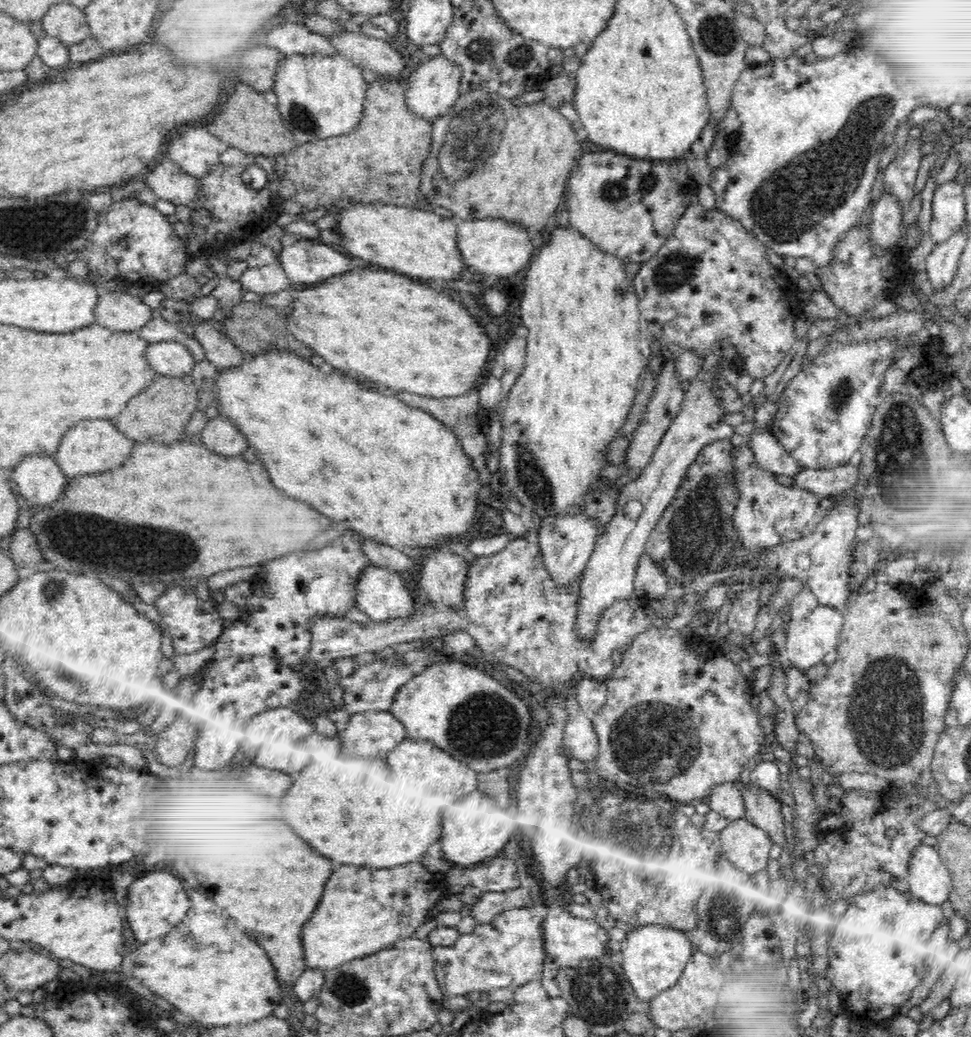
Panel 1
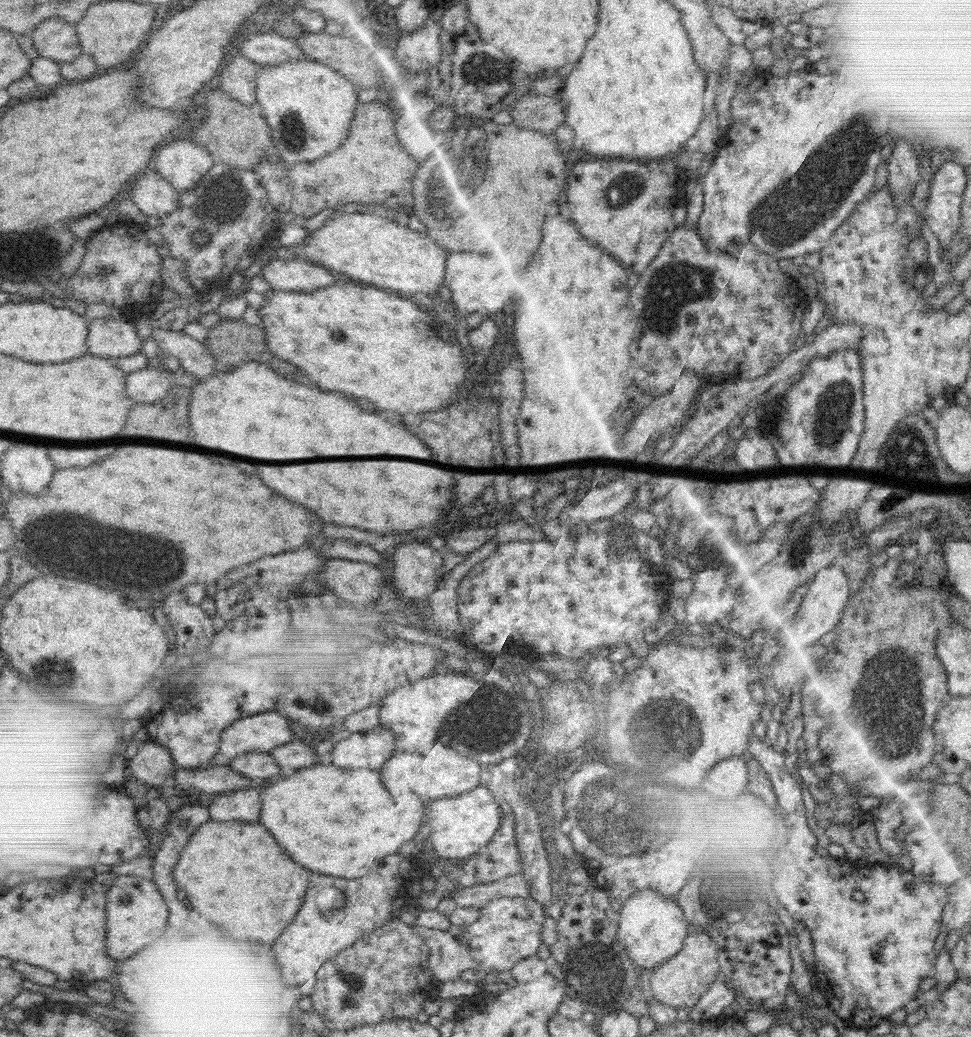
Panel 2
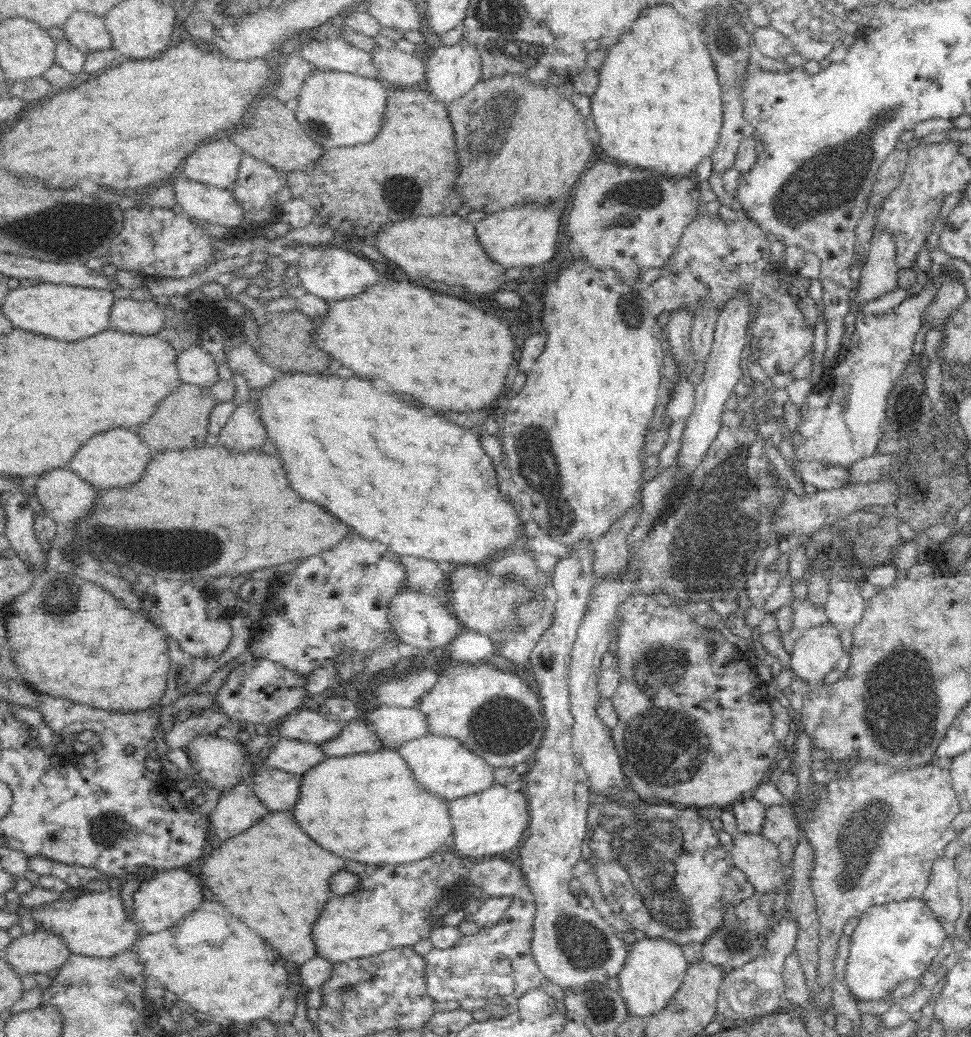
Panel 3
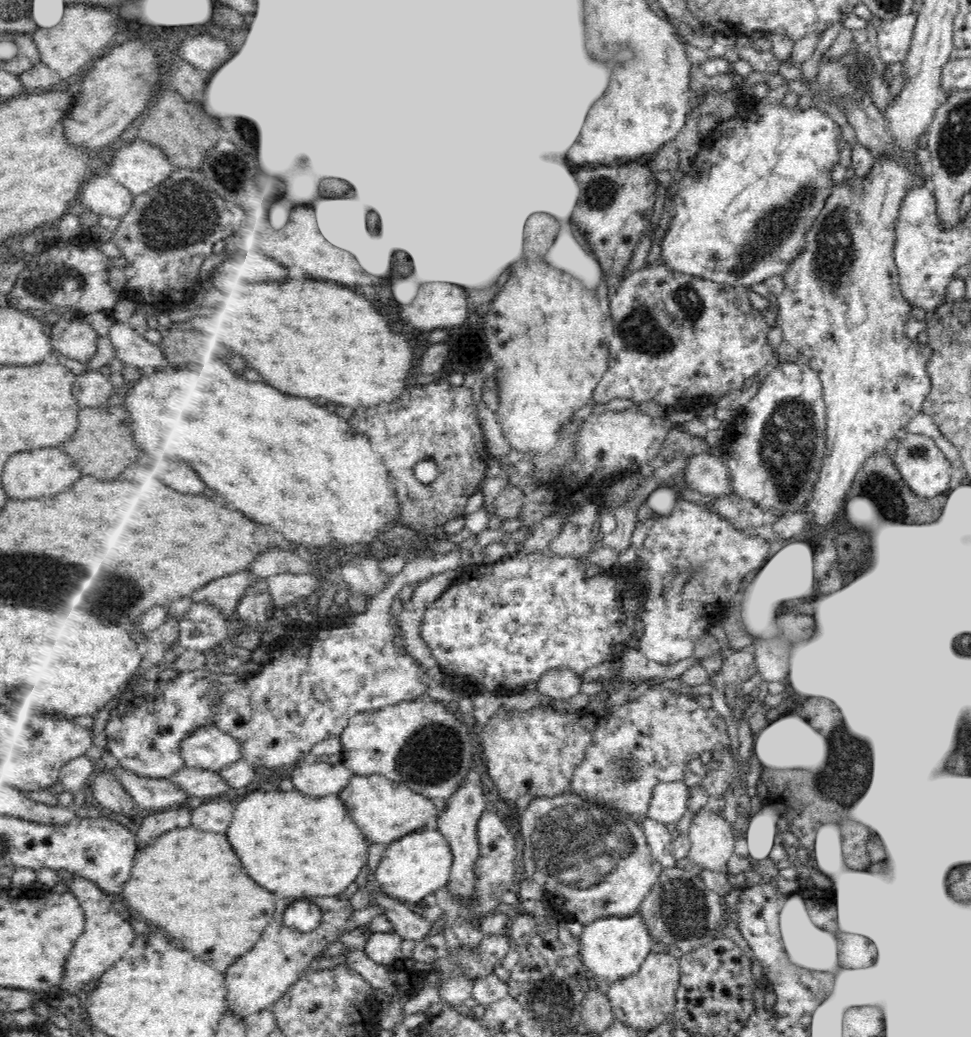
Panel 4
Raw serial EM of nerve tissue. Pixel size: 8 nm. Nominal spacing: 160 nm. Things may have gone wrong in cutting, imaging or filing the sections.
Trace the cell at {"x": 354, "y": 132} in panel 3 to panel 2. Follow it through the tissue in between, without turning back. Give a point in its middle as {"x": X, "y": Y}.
{"x": 311, "y": 110}

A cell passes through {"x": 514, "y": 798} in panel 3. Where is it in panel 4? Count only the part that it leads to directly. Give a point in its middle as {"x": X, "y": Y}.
{"x": 417, "y": 866}

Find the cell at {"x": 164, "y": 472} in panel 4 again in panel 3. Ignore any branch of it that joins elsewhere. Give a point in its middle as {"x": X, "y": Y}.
{"x": 246, "y": 430}

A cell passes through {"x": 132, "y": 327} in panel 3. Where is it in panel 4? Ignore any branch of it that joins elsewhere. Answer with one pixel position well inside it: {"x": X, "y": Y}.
{"x": 70, "y": 337}

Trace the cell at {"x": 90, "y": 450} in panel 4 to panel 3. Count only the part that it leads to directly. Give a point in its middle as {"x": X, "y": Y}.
{"x": 183, "y": 421}

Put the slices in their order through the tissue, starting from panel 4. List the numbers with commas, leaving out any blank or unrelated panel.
4, 2, 1, 3

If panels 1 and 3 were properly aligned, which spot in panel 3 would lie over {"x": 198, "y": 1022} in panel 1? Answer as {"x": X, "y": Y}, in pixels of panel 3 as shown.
{"x": 192, "y": 1020}

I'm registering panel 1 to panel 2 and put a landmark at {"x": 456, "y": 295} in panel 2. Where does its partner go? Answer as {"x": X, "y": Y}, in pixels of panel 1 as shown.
{"x": 453, "y": 272}

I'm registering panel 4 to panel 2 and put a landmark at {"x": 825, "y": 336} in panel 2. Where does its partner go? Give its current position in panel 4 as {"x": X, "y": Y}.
{"x": 795, "y": 361}

